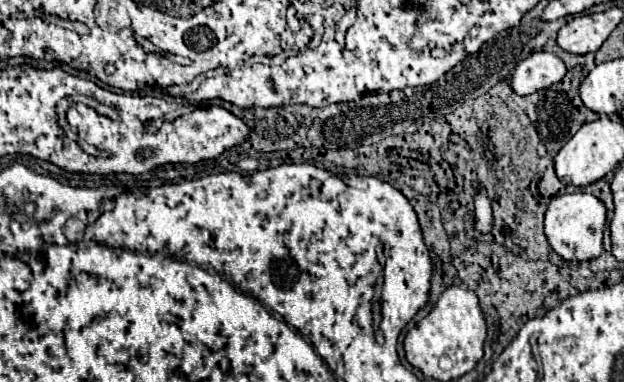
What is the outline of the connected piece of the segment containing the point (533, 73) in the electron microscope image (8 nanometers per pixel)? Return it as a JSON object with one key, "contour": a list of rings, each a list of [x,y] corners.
{"contour":[[[534,52],[526,60],[522,60],[512,78],[510,86],[516,94],[534,94],[542,88],[548,88],[564,78],[568,68],[564,62],[552,52]]]}

